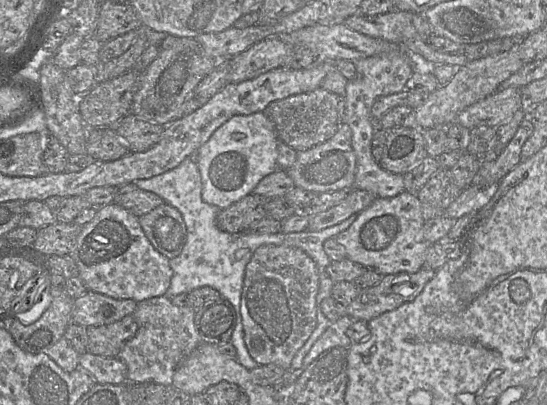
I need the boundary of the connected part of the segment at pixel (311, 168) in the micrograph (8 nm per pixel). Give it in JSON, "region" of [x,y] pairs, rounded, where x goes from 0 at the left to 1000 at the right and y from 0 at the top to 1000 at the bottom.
{"region":[[[625,304],[601,346],[543,375],[539,402],[523,422],[541,462],[576,477],[644,467],[651,430],[651,383],[644,365],[642,316]]]}

